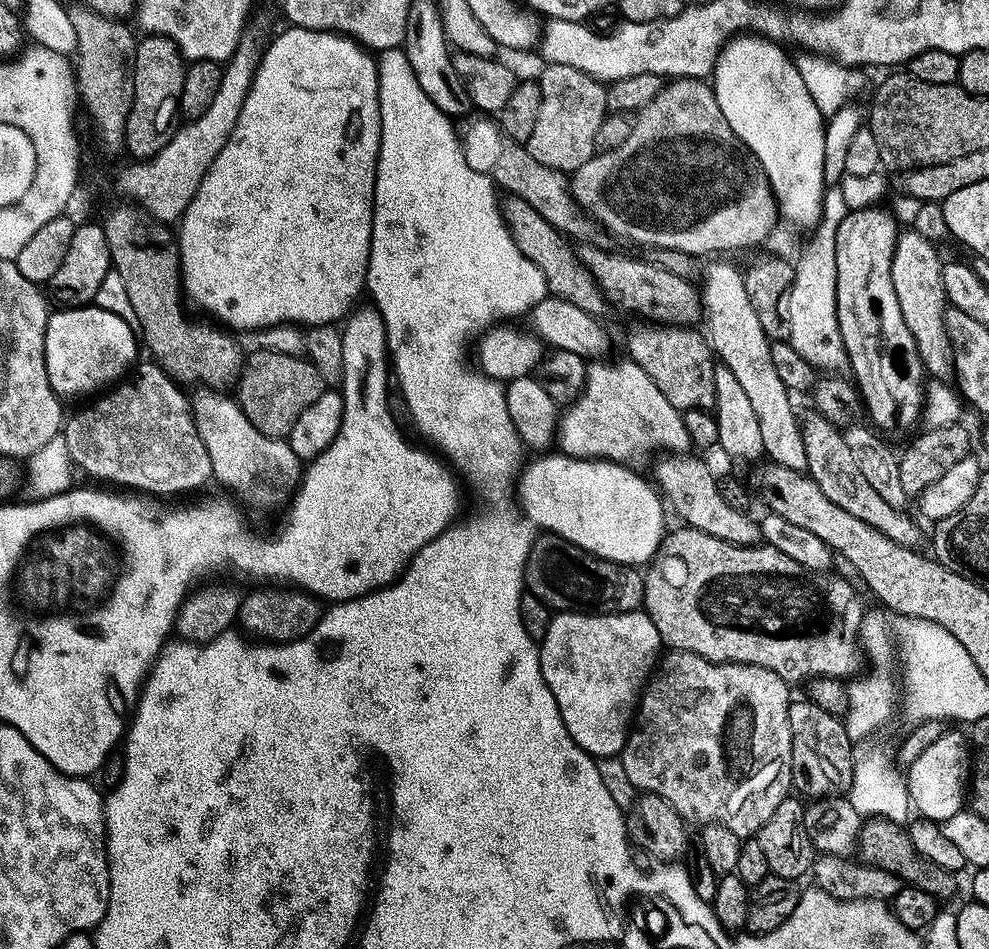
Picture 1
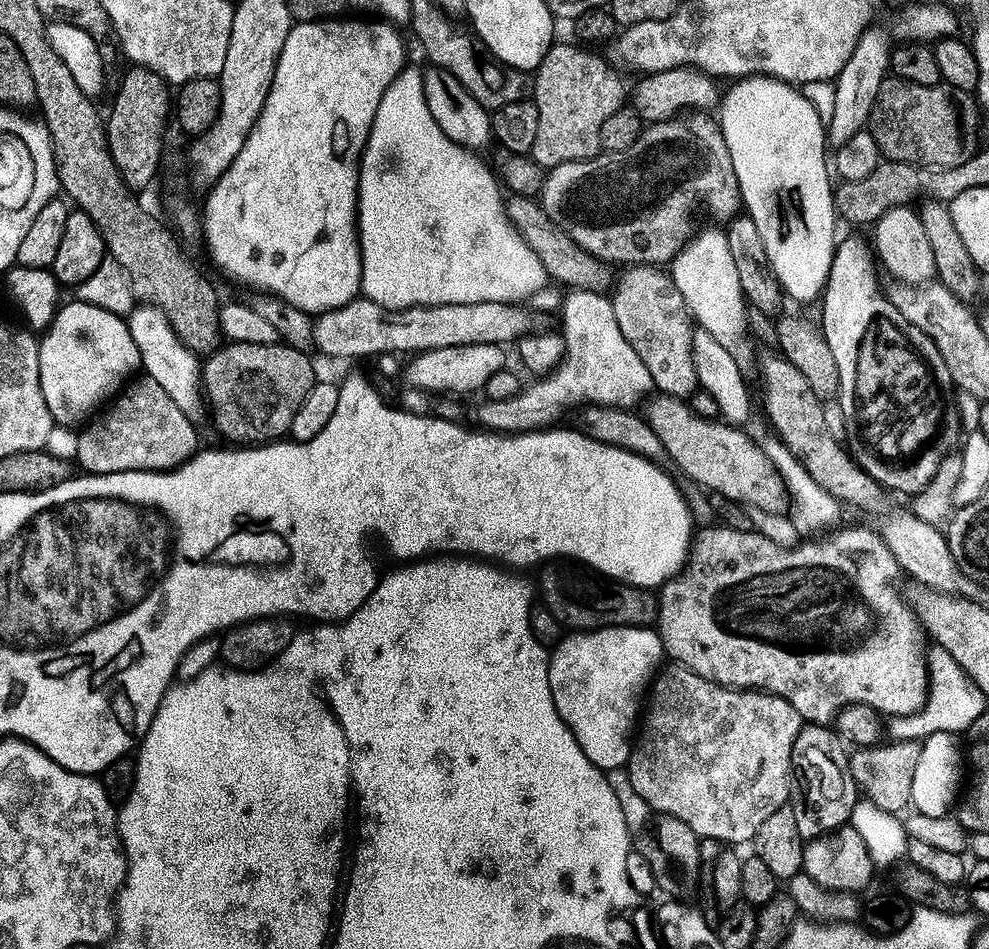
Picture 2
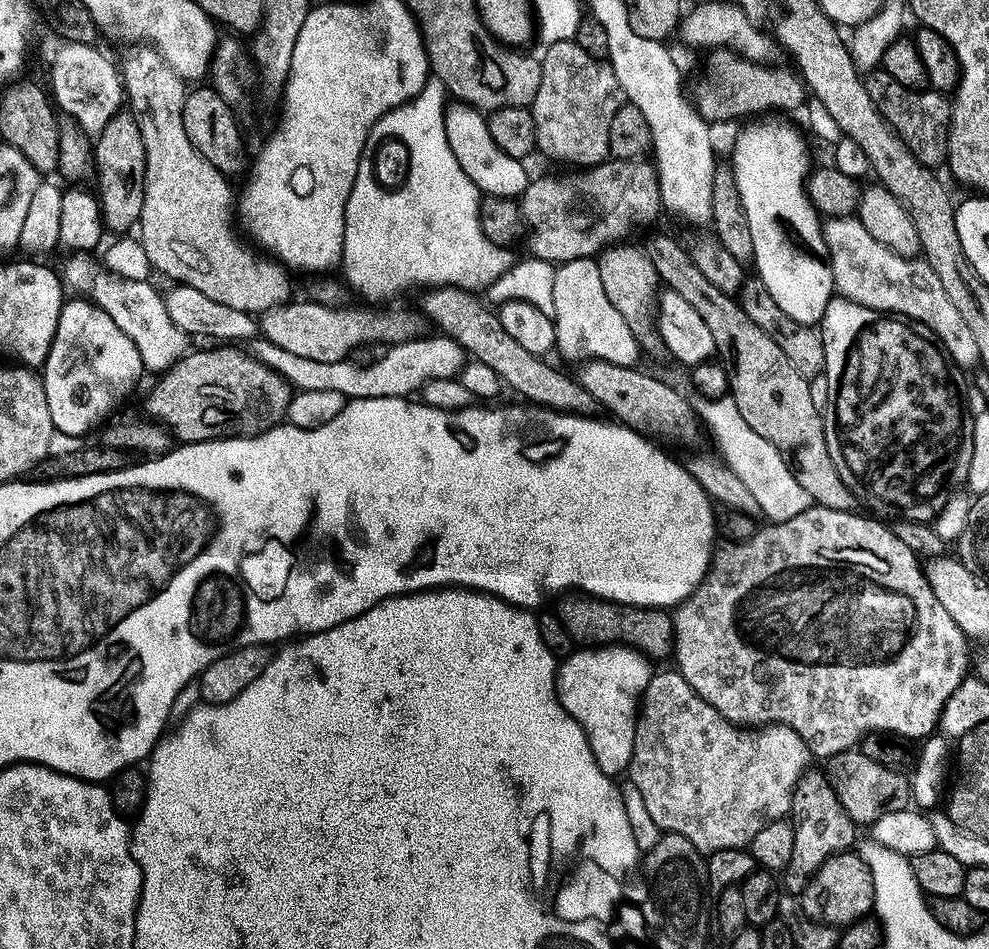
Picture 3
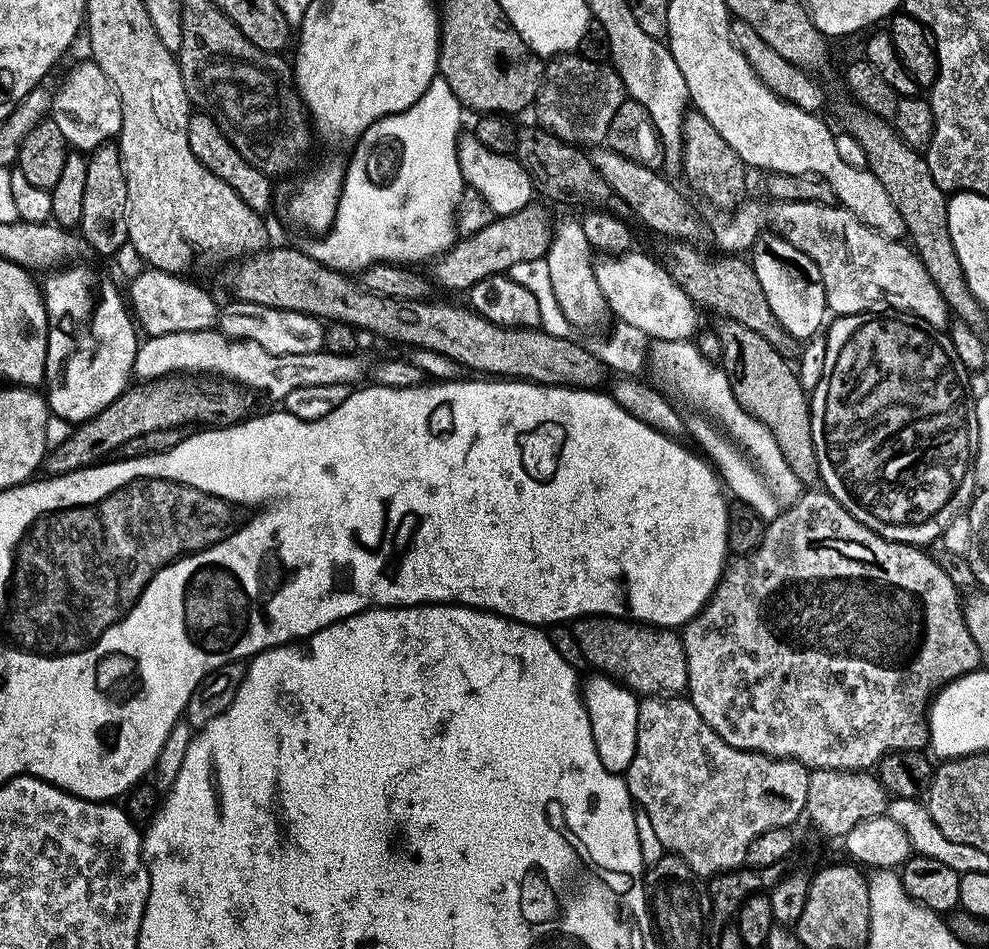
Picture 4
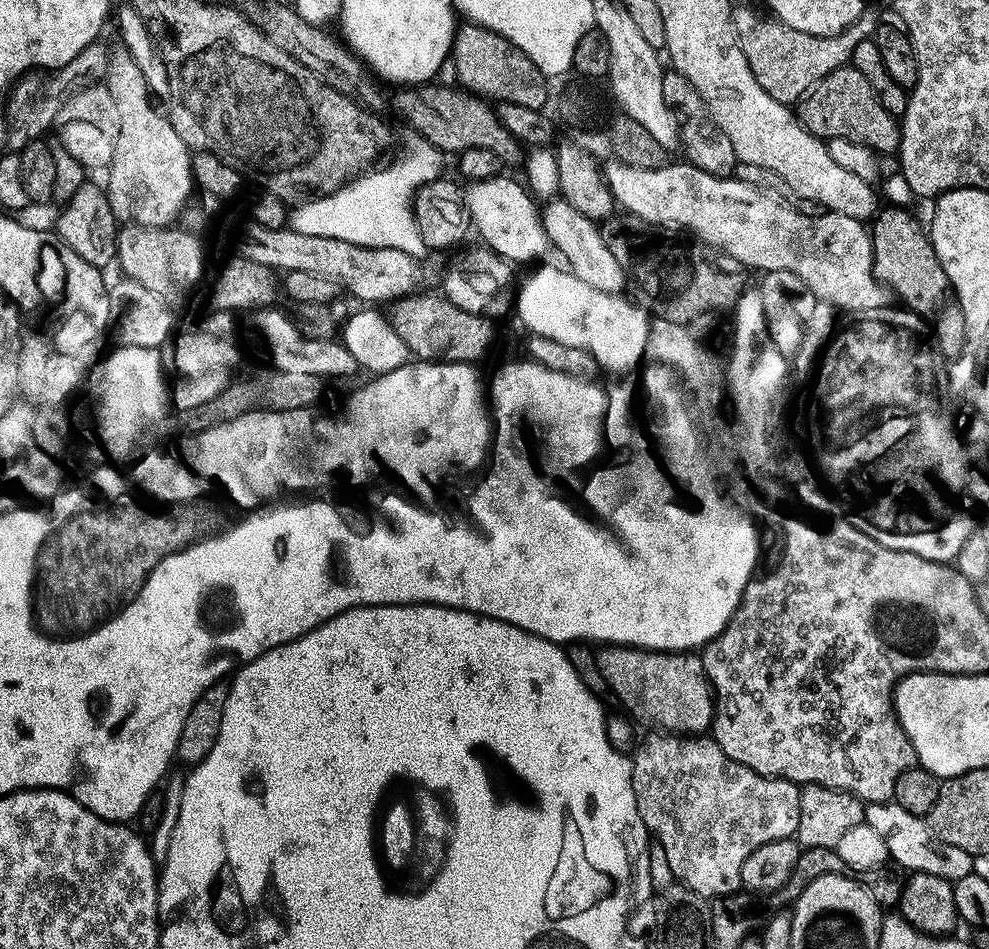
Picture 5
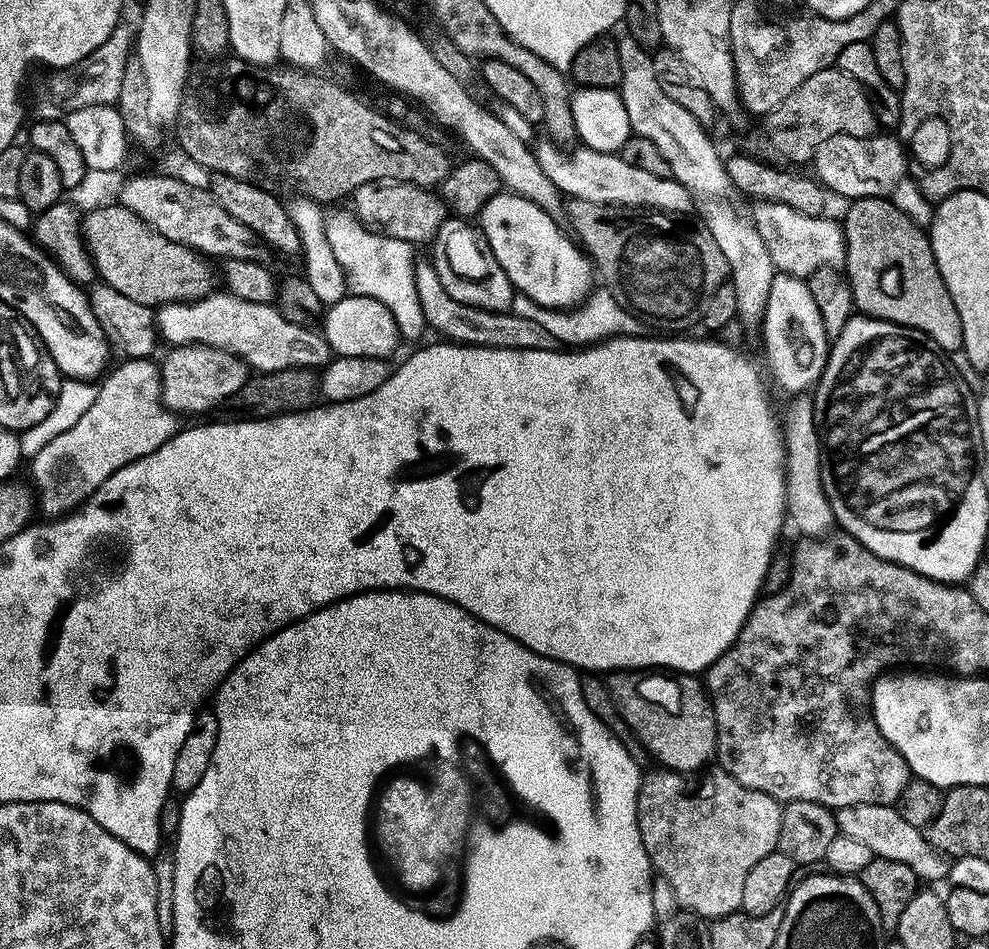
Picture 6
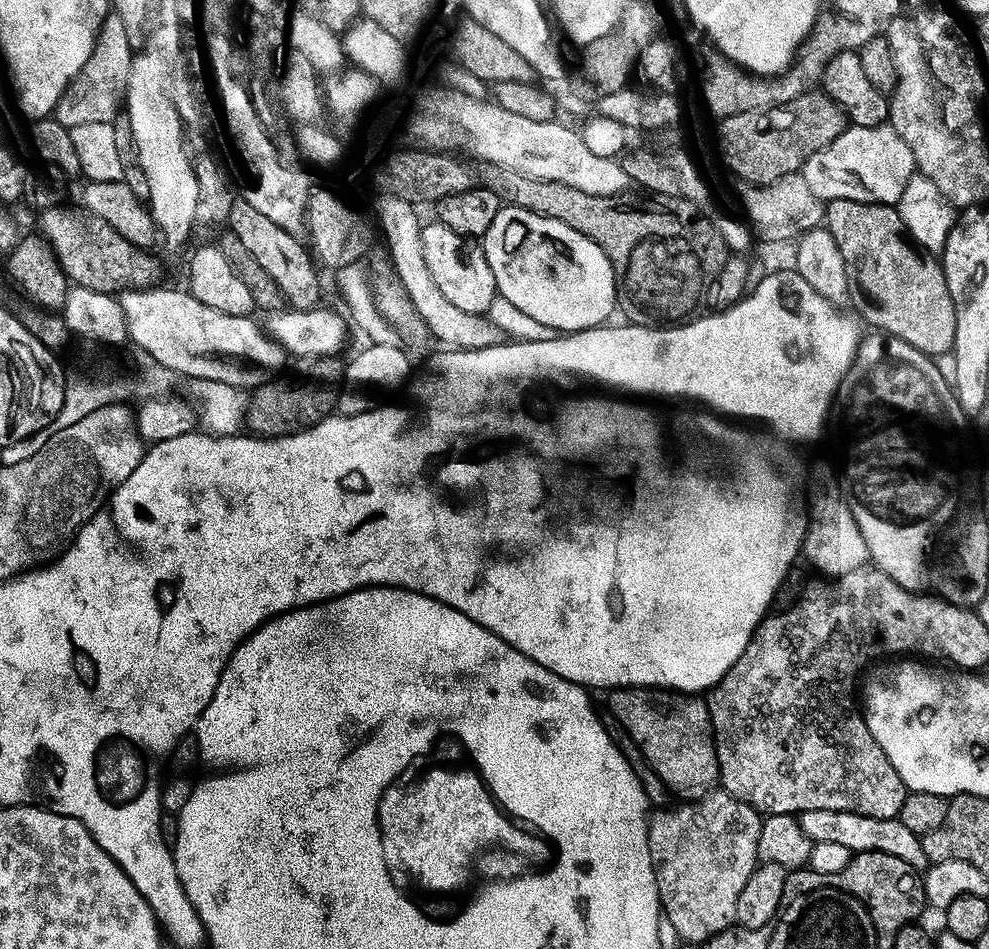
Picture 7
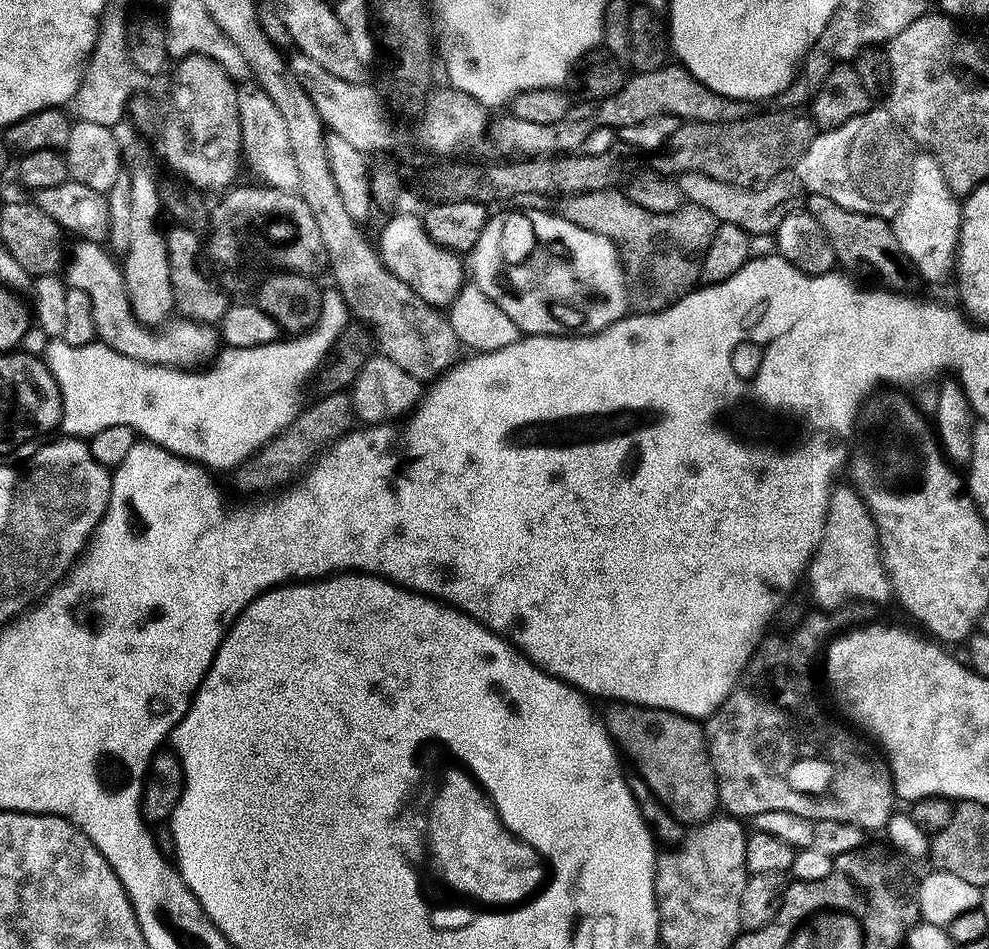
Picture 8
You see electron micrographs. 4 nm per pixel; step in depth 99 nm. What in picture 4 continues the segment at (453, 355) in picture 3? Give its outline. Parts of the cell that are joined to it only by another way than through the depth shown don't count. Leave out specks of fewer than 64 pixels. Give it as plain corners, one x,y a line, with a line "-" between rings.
207,328
206,330
190,330
189,332
175,332
174,334
162,334
161,336
148,336
147,339
137,347
136,357
134,358
134,366
132,367
133,373
141,381
153,382
161,378
171,377
173,374
184,374
180,372
213,372
214,375
220,376
216,378
223,378
225,381
231,382
233,384
238,384
243,386
245,389
253,390
252,388
257,388
260,392
265,392
268,396
273,396
276,402
283,402
286,398
286,394
292,393
293,390
299,390
301,386
334,386
335,384
347,384
349,386
355,385
357,382
355,380
360,380
363,376
366,376
366,368
364,372
364,364
356,356
343,356
340,352
329,352
329,350
323,350
321,352
310,353
310,354
270,354
269,350
264,350
262,346
258,345
256,342
248,340
233,340
229,339
223,335
219,330
213,330

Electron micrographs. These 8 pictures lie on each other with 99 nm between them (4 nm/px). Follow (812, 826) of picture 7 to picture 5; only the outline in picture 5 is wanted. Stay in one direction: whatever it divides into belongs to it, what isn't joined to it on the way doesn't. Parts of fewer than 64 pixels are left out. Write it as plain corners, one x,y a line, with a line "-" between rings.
895,802
868,804
864,810
864,823
882,834
889,857
908,868
909,873
938,874
938,878
953,882
972,875
972,855
966,850
958,850
958,846
942,844
939,840
930,838
927,823

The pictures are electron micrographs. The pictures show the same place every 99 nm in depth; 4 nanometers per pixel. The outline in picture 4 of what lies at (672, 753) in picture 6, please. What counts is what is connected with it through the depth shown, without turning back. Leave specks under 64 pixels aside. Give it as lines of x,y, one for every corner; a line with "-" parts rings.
582,616
571,625
570,631
572,637
578,642
583,663
588,663
599,675
608,676
611,680
623,684
625,688
636,693
637,697
675,696
687,689
686,650
684,637
679,631
671,628
657,628
650,624
614,616

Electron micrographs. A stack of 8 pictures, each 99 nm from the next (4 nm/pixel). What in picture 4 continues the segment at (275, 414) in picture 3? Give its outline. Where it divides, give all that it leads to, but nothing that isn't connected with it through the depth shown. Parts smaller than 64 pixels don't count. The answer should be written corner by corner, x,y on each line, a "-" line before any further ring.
161,378
139,383
138,388
129,387
114,402
110,402
106,410
75,425
66,442
53,447
47,453
47,471
65,476
66,473
77,472
80,468
90,468
119,453
120,448
130,442
130,438
138,438
138,434
146,434
150,430
184,428
192,423
196,423
196,426
227,426
238,424
249,415
249,393
241,385
220,382
217,383
220,384
217,388
199,388
196,384
183,384
180,380
183,379

